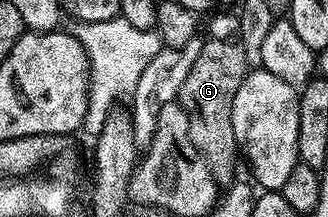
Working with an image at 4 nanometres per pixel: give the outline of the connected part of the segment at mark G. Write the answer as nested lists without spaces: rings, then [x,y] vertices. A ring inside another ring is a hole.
[[[209,39],[202,44],[196,63],[188,69],[187,79],[183,79],[179,104],[189,113],[191,143],[195,143],[195,151],[199,151],[214,181],[221,187],[230,186],[238,176],[239,148],[232,133],[232,103],[250,69],[243,47],[236,40]]]

